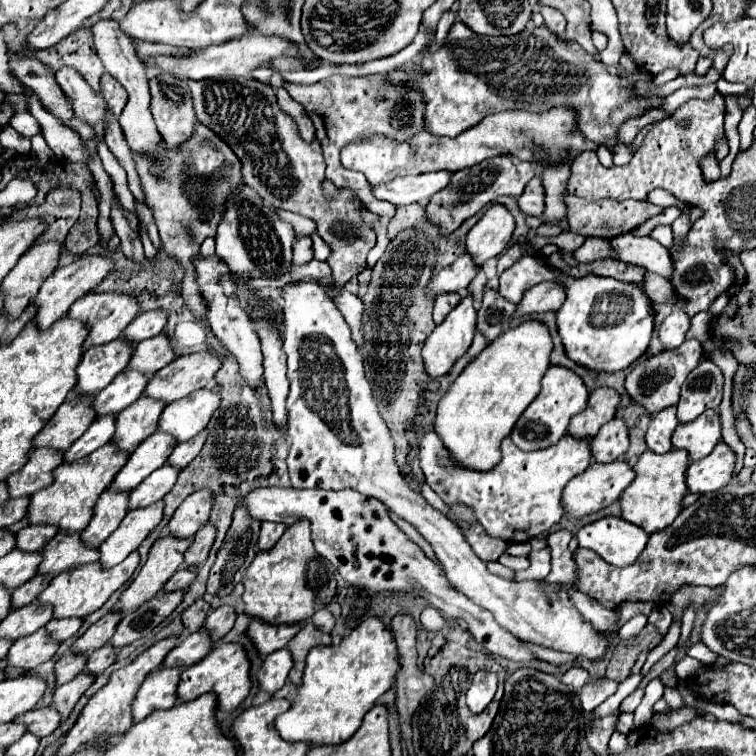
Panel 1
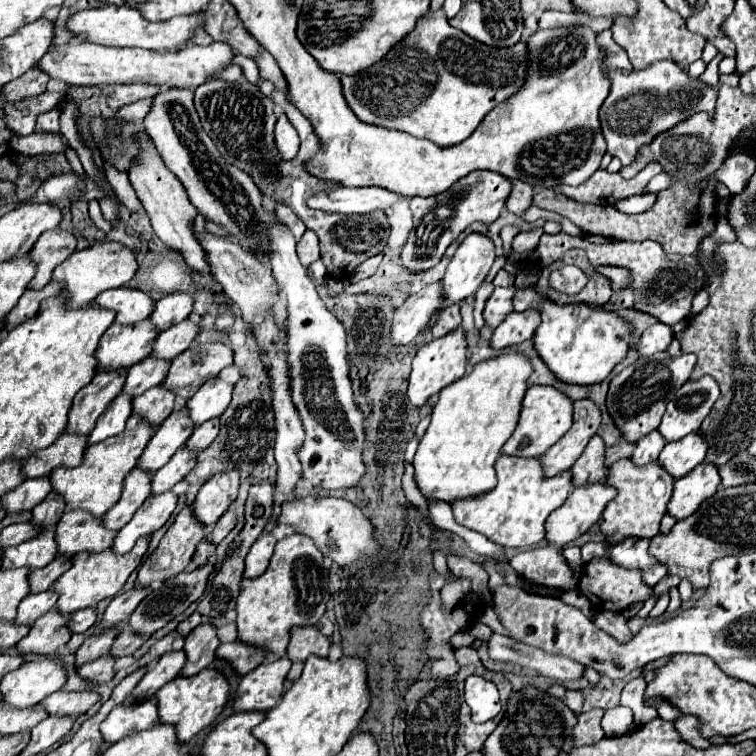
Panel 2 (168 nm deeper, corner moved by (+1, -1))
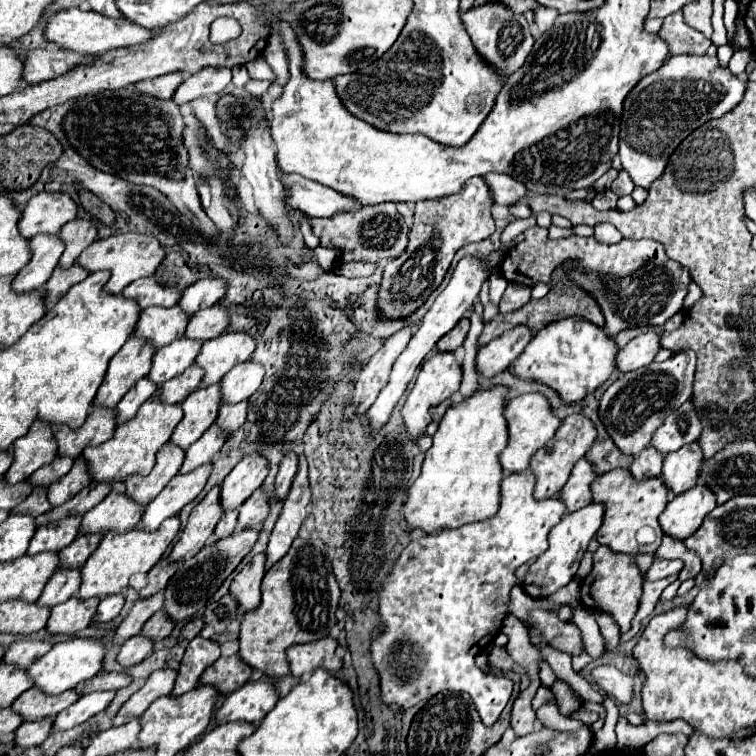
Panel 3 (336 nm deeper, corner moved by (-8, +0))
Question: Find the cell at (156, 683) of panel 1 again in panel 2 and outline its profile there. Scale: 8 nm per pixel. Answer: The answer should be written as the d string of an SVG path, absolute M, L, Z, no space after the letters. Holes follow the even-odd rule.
M148 699L146 703L136 703L130 707L124 707L124 705L114 707L106 717L106 721L100 725L100 733L104 741L112 745L122 737L150 729L156 723L158 723L158 709L154 699Z

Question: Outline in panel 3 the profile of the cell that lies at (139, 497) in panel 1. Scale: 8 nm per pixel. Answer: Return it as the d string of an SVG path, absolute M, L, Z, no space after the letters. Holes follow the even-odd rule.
M215 424L209 426L209 430L195 444L191 444L189 450L185 450L185 460L179 468L179 474L187 474L203 464L209 464L221 450L225 438L227 436L223 434L223 430L219 430Z

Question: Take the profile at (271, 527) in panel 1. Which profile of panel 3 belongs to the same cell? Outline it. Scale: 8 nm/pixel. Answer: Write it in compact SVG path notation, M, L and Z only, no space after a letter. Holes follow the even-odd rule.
M259 552L233 578L233 584L231 584L229 592L233 592L235 598L239 598L241 612L257 608L259 602L261 602L261 582L263 582L263 576L265 576L265 562L267 562L267 554Z

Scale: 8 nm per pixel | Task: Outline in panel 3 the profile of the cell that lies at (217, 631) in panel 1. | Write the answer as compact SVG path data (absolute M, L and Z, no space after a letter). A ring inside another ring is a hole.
M195 636L195 640L191 640L185 650L185 656L179 666L179 676L175 680L175 688L171 694L185 694L193 690L199 684L203 670L211 666L211 662L215 662L219 656L221 656L219 642Z

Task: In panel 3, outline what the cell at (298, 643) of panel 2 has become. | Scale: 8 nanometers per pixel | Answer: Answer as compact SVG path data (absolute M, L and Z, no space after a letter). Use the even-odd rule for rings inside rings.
M331 636L307 644L289 646L287 658L289 658L291 674L299 678L303 674L309 674L311 668L325 668L329 672L339 672L343 662L341 658L337 658L335 650L337 650L337 640Z

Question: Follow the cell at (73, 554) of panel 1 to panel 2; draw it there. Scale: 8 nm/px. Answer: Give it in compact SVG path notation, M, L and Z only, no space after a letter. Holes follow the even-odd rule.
M68 511L56 525L58 555L74 557L80 551L98 553L110 549L116 531L108 531L102 519L94 519L88 511Z

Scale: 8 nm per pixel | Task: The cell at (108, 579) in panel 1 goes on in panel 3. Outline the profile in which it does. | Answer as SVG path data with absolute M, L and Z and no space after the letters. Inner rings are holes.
M177 516L163 522L155 532L141 532L139 528L131 530L131 534L107 534L97 546L97 550L89 556L85 566L81 568L81 588L79 588L79 600L89 600L93 596L103 598L111 594L121 594L129 586L129 578L137 572L149 572L159 558L165 554L169 544L179 532L179 520Z

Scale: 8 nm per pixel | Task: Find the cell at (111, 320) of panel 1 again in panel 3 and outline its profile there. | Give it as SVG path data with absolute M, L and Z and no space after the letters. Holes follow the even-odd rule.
M153 276L139 278L137 282L131 282L129 286L125 286L123 290L123 296L129 300L135 300L141 310L151 306L161 306L161 308L175 306L179 300L179 294L181 292L177 288L161 286Z

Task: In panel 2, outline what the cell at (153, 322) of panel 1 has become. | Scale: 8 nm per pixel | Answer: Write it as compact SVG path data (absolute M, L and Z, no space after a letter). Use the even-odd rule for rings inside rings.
M188 293L166 295L164 299L160 299L156 303L156 309L154 309L150 321L158 327L158 331L164 331L164 329L188 319L188 315L192 313L192 305L194 305L194 297Z

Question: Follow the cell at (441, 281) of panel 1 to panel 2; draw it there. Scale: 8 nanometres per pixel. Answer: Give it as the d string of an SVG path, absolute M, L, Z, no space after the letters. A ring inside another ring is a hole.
M432 283L424 287L420 293L406 299L406 303L396 309L392 329L390 329L390 345L406 345L414 341L414 337L420 333L420 329L430 321L432 313L442 303L442 287L440 283Z

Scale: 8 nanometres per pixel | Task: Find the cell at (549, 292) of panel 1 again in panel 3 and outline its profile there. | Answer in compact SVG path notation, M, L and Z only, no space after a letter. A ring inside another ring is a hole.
M515 326L507 330L507 334L497 336L493 342L479 348L477 354L477 370L485 376L493 376L501 370L505 370L529 344L533 338L533 332L529 326Z

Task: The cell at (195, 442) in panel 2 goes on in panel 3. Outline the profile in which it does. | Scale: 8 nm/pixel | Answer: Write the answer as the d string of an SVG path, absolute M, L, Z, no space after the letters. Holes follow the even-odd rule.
M239 402L239 404L235 404L235 406L221 406L215 424L217 424L223 432L229 434L229 432L237 430L239 426L243 426L245 414L247 414L247 402Z

